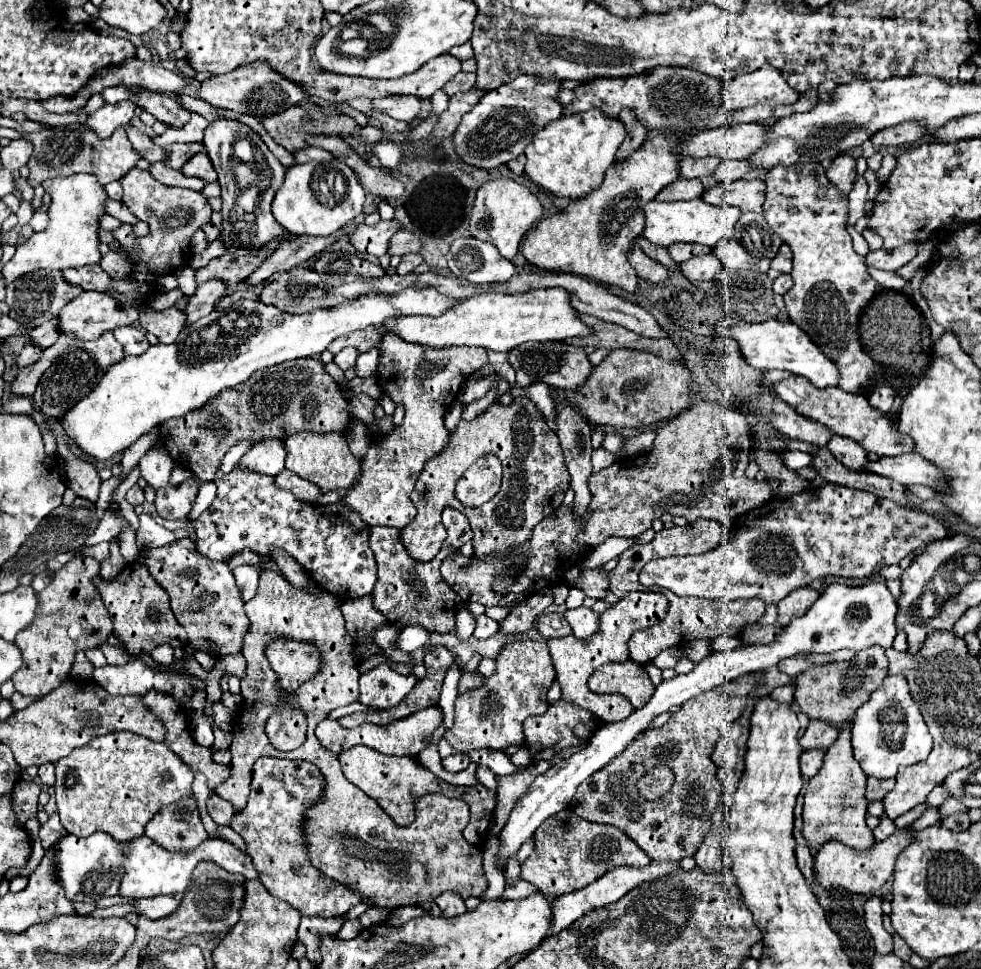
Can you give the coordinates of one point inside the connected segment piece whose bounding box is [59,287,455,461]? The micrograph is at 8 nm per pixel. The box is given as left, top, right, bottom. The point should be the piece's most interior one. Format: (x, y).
(138, 393)

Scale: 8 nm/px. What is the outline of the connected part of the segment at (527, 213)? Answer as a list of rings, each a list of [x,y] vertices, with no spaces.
[[[497,179],[481,185],[477,191],[475,207],[471,213],[471,235],[475,239],[493,243],[497,251],[511,261],[519,251],[523,235],[541,217],[541,213],[543,213],[541,203],[527,187],[515,183],[513,179]]]

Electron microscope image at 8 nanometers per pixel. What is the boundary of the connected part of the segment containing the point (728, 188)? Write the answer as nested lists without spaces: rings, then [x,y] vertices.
[[[739,179],[733,183],[719,183],[703,193],[703,201],[717,207],[739,207],[743,213],[761,213],[765,203],[765,181]]]

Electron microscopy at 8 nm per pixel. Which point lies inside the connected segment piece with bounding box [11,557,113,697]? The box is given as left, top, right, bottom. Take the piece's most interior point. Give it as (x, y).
(71, 616)

